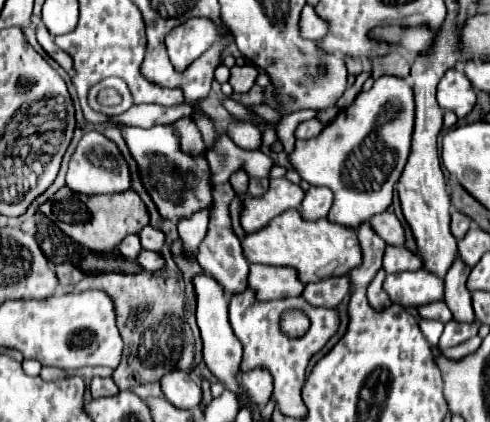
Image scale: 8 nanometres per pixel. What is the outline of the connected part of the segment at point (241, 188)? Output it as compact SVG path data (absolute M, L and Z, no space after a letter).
M239 169L232 174L229 181L236 193L247 192L249 177L243 169Z

